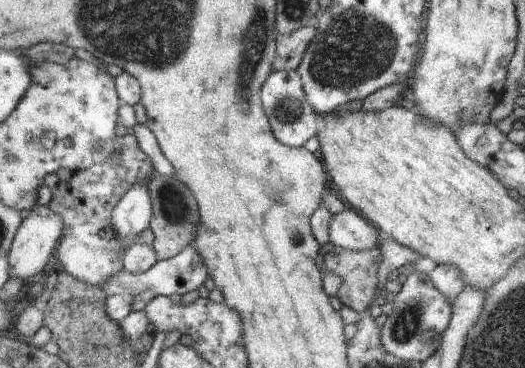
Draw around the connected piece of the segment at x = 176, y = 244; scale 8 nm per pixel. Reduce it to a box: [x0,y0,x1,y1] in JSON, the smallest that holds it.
[147,174,198,261]

